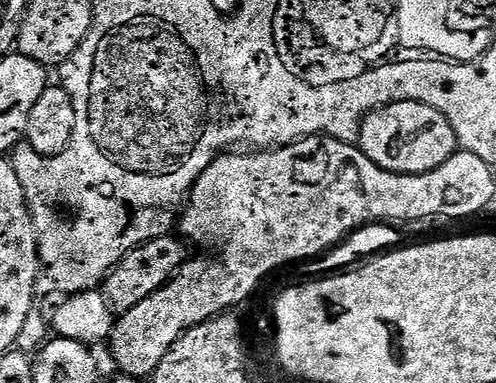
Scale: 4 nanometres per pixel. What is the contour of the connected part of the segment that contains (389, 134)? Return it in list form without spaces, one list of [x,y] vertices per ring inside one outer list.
[[[391,102],[389,106],[380,107],[379,111],[377,118],[372,118],[370,123],[370,148],[363,150],[367,158],[378,164],[378,168],[395,174],[425,174],[434,172],[434,168],[442,168],[450,156],[458,153],[454,128],[438,108],[430,108],[430,104],[421,102]]]

